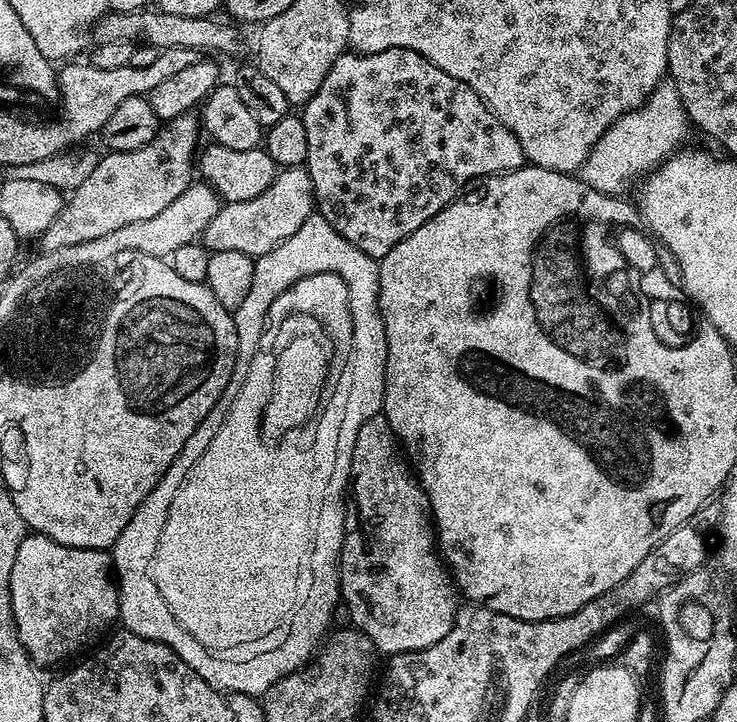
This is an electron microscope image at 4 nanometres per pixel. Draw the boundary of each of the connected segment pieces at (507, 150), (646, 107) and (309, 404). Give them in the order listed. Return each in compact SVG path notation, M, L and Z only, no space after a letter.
M391 48L381 52L345 52L338 58L338 62L334 62L334 66L330 66L330 74L322 78L318 94L314 94L314 98L310 98L310 102L303 105L302 115L308 143L306 167L312 179L312 192L316 195L315 211L322 218L326 218L326 222L330 222L330 226L334 226L334 230L338 230L338 234L342 234L342 238L350 242L350 246L358 246L362 254L371 256L377 262L386 254L390 254L390 250L394 250L394 246L398 246L402 238L414 234L418 226L430 222L434 214L438 214L447 204L457 199L463 193L460 191L471 180L476 180L479 176L487 178L501 172L513 172L526 164L522 142L518 142L518 138L514 138L514 134L510 134L510 130L506 130L506 126L498 122L496 115L482 102L482 98L478 98L478 94L474 94L474 90L470 90L470 86L466 86L458 78L450 78L446 70L438 70L438 66L422 58L422 54L405 48Z
M665 78L643 106L632 112L623 112L606 130L606 134L598 138L586 162L580 167L578 179L602 194L623 197L632 183L635 185L641 178L657 171L669 156L681 151L688 128L688 112L678 94L678 86L674 86L671 78Z
M307 310L295 311L285 316L275 315L271 319L266 340L272 353L272 364L268 394L260 409L262 418L257 437L264 448L270 450L281 448L288 435L297 434L296 424L315 414L320 406L320 391L328 380L332 363L333 345L328 343L328 335L324 333L321 321Z

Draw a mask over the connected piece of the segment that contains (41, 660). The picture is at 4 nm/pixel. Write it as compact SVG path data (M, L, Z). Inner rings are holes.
M28 534L15 555L10 574L10 594L18 638L36 666L60 664L75 652L88 648L108 627L120 619L120 592L112 571L112 558L102 548L71 548L45 536Z

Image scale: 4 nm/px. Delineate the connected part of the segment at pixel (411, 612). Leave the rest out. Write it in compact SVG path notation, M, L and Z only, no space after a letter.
M378 415L362 422L362 430L358 430L358 438L354 442L354 454L352 455L352 475L350 477L350 491L346 496L346 515L344 517L344 545L340 555L340 595L343 603L348 604L348 612L352 615L351 623L374 642L377 653L395 654L398 652L417 652L423 648L434 646L434 642L442 642L446 634L454 626L456 609L458 607L458 589L445 565L442 563L441 553L438 551L438 541L434 531L432 509L428 506L428 495L420 486L420 481L414 475L413 469L406 463L402 455L401 445L392 432L390 422L384 415Z

